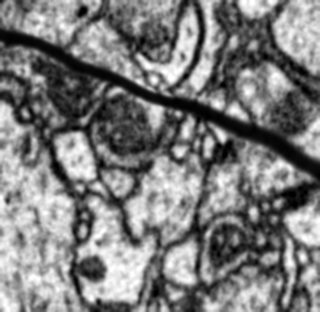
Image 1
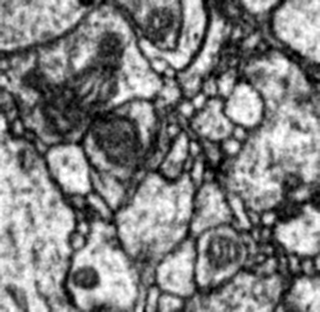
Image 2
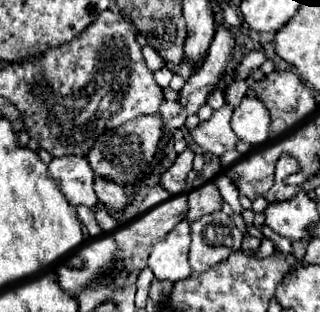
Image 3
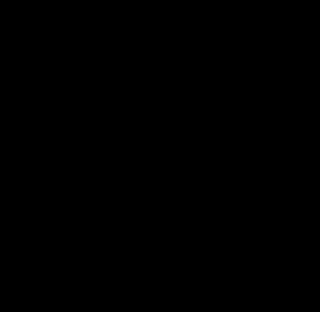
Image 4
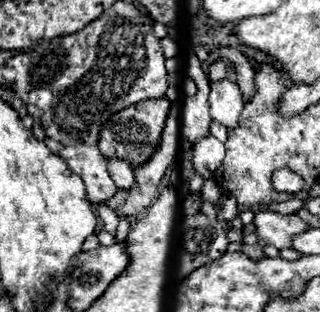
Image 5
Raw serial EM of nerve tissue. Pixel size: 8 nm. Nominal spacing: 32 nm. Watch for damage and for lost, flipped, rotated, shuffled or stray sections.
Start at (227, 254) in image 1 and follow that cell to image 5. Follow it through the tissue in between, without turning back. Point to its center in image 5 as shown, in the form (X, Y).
(194, 242)

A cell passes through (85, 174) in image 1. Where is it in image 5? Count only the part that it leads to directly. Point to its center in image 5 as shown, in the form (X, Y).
(88, 163)

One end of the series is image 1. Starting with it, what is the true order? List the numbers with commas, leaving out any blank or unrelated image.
1, 2, 3, 5

